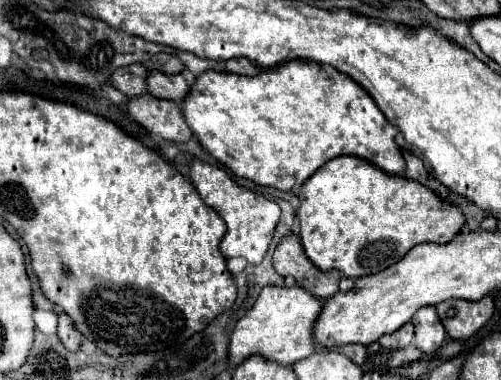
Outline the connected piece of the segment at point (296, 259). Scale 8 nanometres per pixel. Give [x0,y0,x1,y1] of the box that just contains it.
[274,235,340,299]

